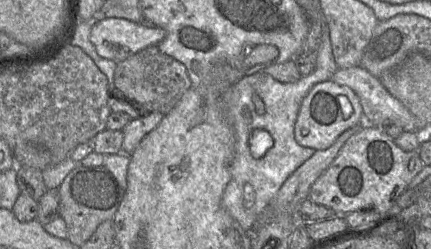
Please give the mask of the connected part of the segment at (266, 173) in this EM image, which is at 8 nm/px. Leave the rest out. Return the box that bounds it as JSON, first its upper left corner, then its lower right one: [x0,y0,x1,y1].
[222,34,338,232]

